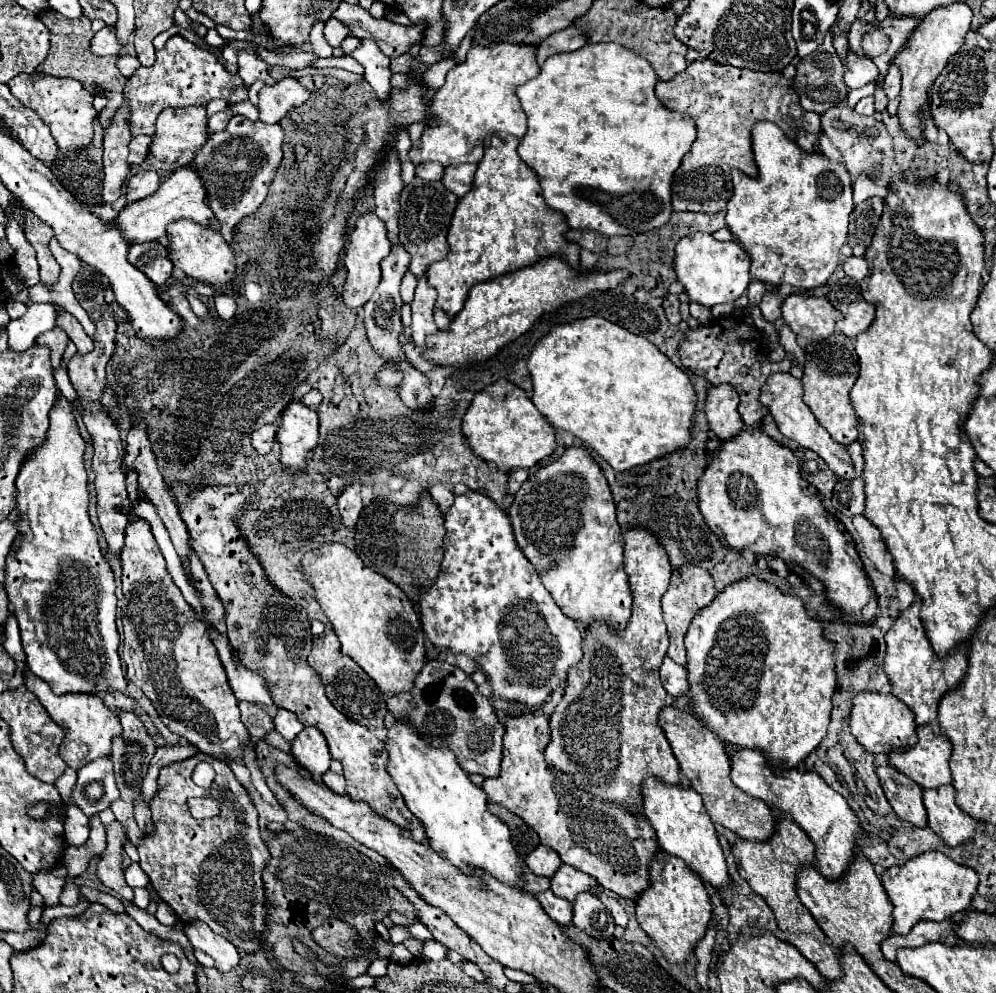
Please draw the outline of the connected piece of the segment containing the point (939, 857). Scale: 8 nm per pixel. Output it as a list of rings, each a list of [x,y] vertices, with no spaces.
[[[920,854],[920,858],[912,858],[912,862],[888,868],[880,880],[894,904],[892,930],[896,934],[908,934],[910,928],[920,920],[942,922],[954,914],[968,910],[978,888],[978,876],[974,874],[974,870],[952,862],[944,854]]]

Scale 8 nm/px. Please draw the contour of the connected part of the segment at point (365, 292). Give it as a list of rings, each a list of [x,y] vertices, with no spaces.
[[[372,210],[364,212],[356,220],[356,228],[350,234],[350,246],[348,246],[346,258],[344,258],[344,266],[348,270],[348,278],[344,284],[344,304],[346,306],[358,308],[370,300],[372,292],[380,284],[380,262],[388,256],[388,250],[390,250],[390,240],[388,240],[384,220],[376,218],[376,214]]]

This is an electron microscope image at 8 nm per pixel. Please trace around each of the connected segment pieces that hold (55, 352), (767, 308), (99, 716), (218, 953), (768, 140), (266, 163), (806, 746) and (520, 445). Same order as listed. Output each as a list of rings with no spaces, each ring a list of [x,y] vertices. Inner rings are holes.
[[[52,328],[52,330],[48,330],[48,332],[44,332],[44,334],[40,334],[38,338],[36,338],[36,344],[38,346],[48,346],[50,348],[50,352],[52,352],[52,366],[54,366],[54,370],[56,372],[60,372],[62,370],[62,366],[60,366],[60,362],[62,362],[62,354],[64,354],[64,348],[66,348],[66,342],[68,342],[68,336],[66,336],[66,332],[62,330],[62,328]]]
[[[766,292],[762,302],[760,302],[760,312],[762,312],[762,318],[766,322],[776,322],[780,318],[780,304],[782,304],[782,296],[776,294],[776,292]]]
[[[32,672],[24,674],[24,684],[32,694],[38,696],[38,700],[44,704],[48,714],[66,730],[64,744],[60,746],[60,756],[70,768],[80,770],[84,766],[84,762],[92,762],[100,756],[110,754],[112,738],[122,732],[122,726],[120,726],[116,712],[110,712],[104,706],[100,696],[94,696],[94,694],[60,694],[60,696],[52,694],[52,690],[48,690],[48,684],[44,680],[36,678]]]
[[[191,922],[184,927],[184,930],[196,950],[202,950],[216,960],[218,970],[228,972],[238,966],[240,954],[236,946],[230,944],[226,938],[214,934],[209,926],[204,926],[204,922]]]
[[[758,122],[752,128],[752,150],[758,164],[758,178],[732,170],[734,194],[728,202],[726,224],[752,260],[750,276],[770,286],[790,284],[810,290],[828,282],[840,264],[840,248],[848,238],[848,218],[852,212],[852,182],[844,162],[832,162],[824,154],[808,154],[798,148],[774,122]]]
[[[232,116],[228,126],[218,134],[210,134],[202,150],[196,154],[192,166],[196,166],[196,170],[204,178],[204,184],[208,188],[210,208],[214,210],[222,226],[222,236],[228,244],[232,244],[234,230],[240,224],[240,220],[254,214],[258,206],[264,202],[268,194],[268,186],[274,180],[276,168],[282,160],[282,148],[280,148],[282,138],[284,138],[284,130],[280,124],[266,124],[262,120],[252,122],[244,116]],[[250,134],[274,134],[274,158],[270,156],[266,158],[258,150],[250,150],[250,146],[256,148],[258,144],[256,138],[250,138]]]
[[[756,576],[744,578],[740,582],[734,582],[730,586],[724,588],[724,592],[720,592],[714,602],[706,608],[702,608],[692,624],[690,630],[686,634],[686,658],[688,658],[688,682],[690,682],[690,690],[688,690],[688,706],[692,710],[692,714],[698,716],[698,720],[710,728],[722,742],[734,746],[734,748],[748,748],[748,750],[760,750],[766,754],[766,758],[772,764],[784,764],[786,768],[796,768],[800,762],[804,762],[808,758],[810,752],[814,752],[818,748],[818,744],[822,742],[828,722],[830,722],[830,712],[832,712],[832,694],[836,690],[836,674],[834,674],[834,646],[824,638],[822,634],[822,624],[816,618],[810,618],[806,614],[806,608],[802,604],[800,598],[790,596],[790,594],[782,594],[778,588],[774,588],[768,582],[762,582]]]
[[[506,378],[474,396],[470,410],[464,416],[462,432],[466,434],[470,448],[480,458],[494,462],[502,470],[530,468],[542,458],[550,456],[558,446],[552,424],[538,412],[526,392]]]

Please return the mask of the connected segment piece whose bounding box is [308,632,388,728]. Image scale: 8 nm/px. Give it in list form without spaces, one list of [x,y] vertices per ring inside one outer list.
[[[334,632],[322,634],[318,638],[312,640],[314,648],[308,656],[308,664],[320,674],[320,680],[326,688],[328,698],[332,700],[332,704],[348,718],[352,718],[354,722],[362,724],[362,726],[370,726],[370,728],[384,728],[384,716],[388,714],[386,708],[386,696],[378,690],[378,686],[374,684],[374,680],[346,654],[340,652],[340,642],[336,638]]]

